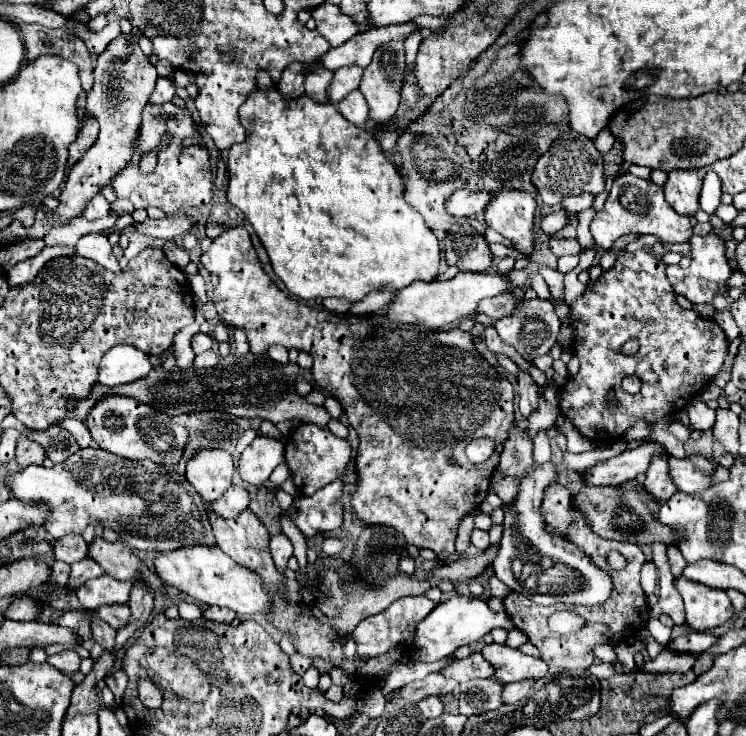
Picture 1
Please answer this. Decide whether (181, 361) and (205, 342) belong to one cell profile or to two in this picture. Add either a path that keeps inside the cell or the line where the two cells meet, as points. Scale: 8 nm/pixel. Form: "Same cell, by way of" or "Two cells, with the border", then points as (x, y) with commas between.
Two cells, with the border (195, 354), (191, 344), (191, 340), (194, 335), (200, 332)

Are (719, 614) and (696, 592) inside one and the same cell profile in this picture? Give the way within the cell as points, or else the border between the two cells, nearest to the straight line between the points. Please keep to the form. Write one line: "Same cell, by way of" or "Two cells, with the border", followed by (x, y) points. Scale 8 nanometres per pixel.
Same cell, by way of (709, 603)

